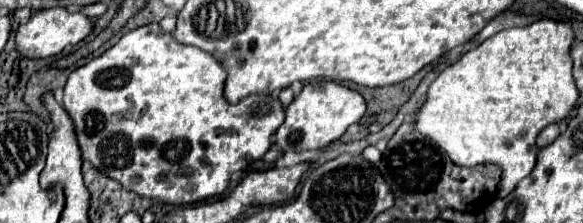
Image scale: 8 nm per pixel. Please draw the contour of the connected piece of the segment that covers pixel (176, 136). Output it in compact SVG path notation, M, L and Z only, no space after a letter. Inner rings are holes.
M152 22L148 26L140 26L140 28L126 32L104 54L92 58L84 66L72 70L72 74L68 76L68 82L64 86L64 100L62 102L64 102L64 110L74 120L76 138L78 138L78 146L82 150L84 160L88 160L102 174L108 174L108 178L114 178L116 182L120 182L126 190L132 190L132 192L136 192L144 198L150 198L150 200L158 200L162 204L182 206L182 204L194 204L194 202L200 202L200 200L206 200L212 196L220 196L230 186L230 178L234 172L246 170L254 160L258 160L266 154L266 150L272 144L272 134L284 122L284 110L282 110L282 104L278 102L278 98L256 94L256 96L248 96L248 98L240 100L238 104L224 102L224 96L222 96L224 80L226 80L226 70L222 68L222 64L214 56L208 56L204 50L200 50L196 46L178 44L172 38L172 34L160 30L160 26L156 22Z

